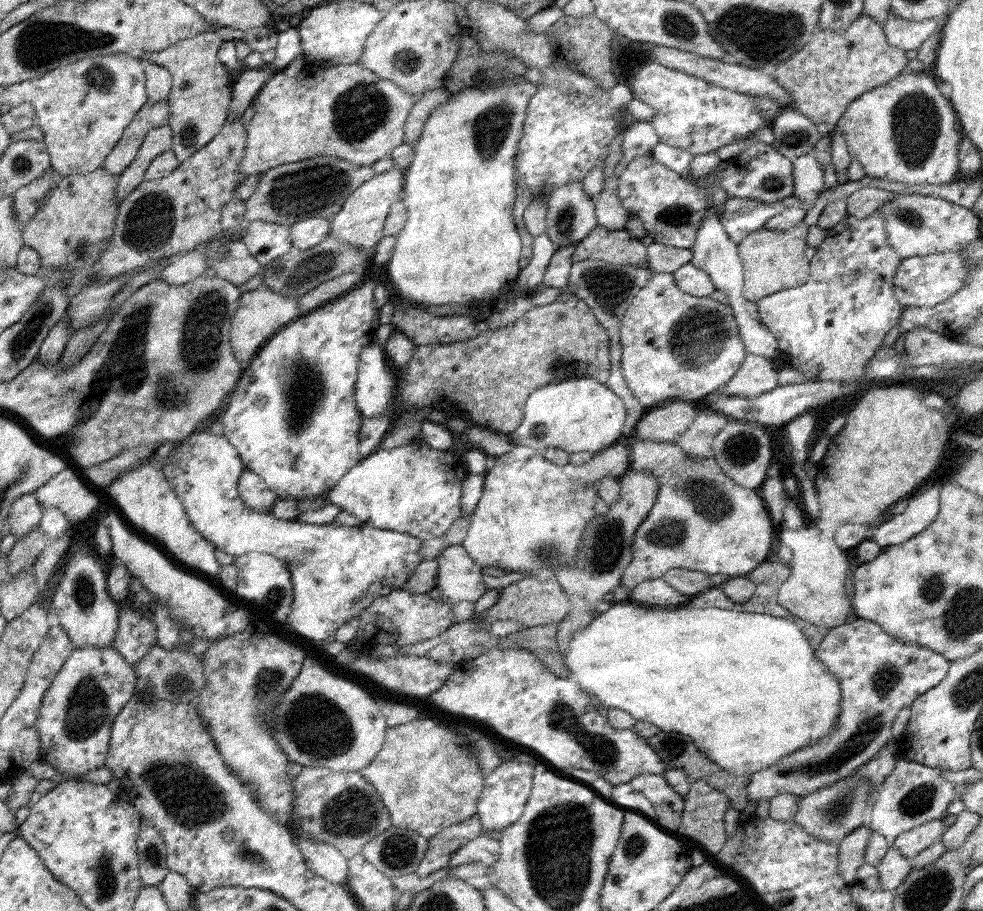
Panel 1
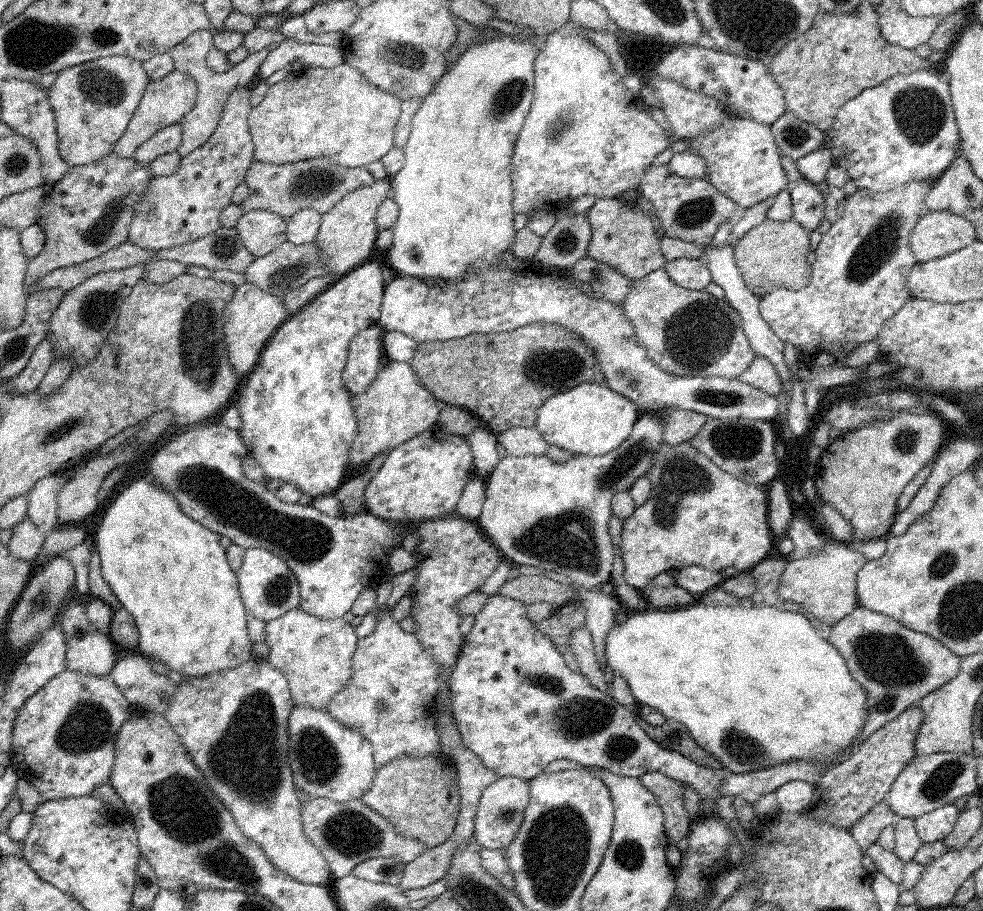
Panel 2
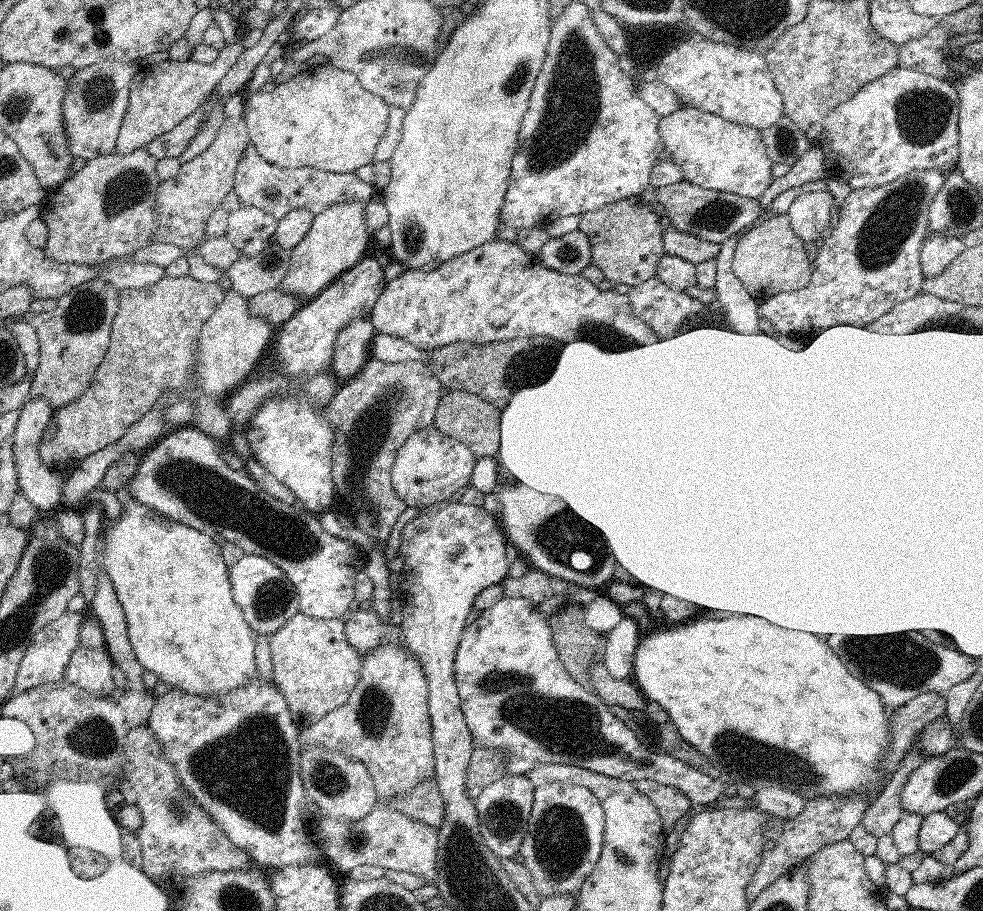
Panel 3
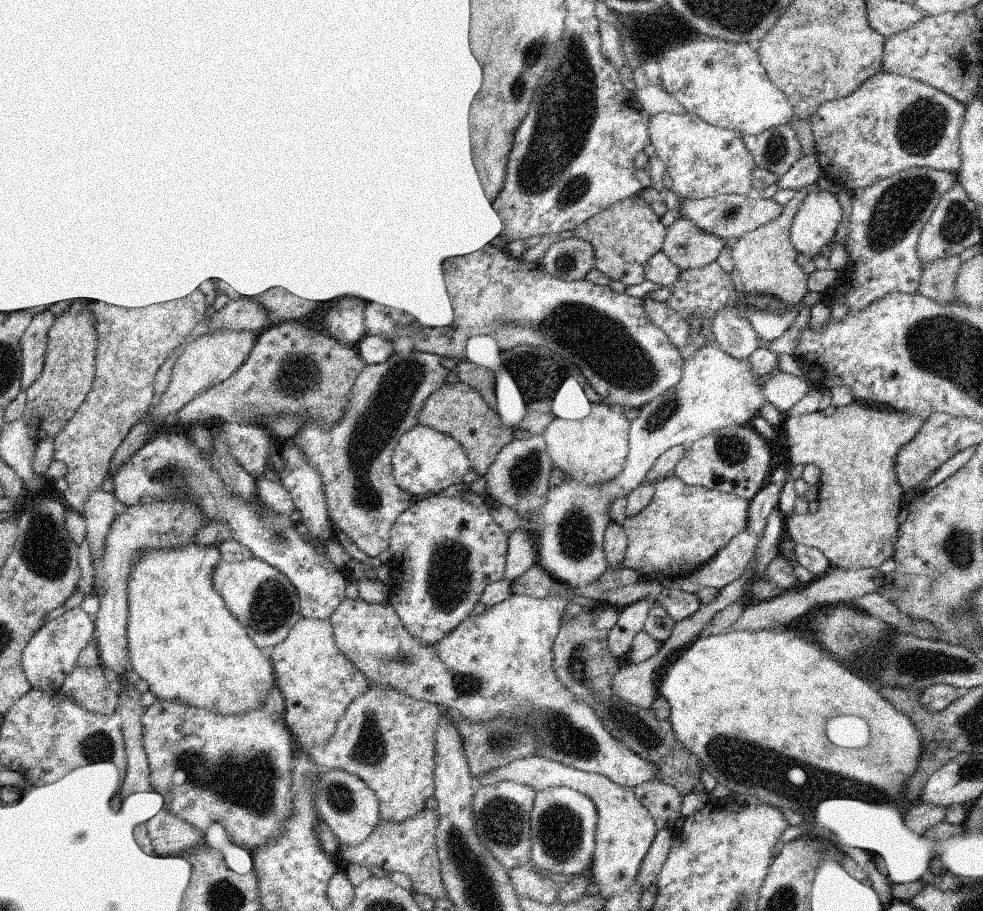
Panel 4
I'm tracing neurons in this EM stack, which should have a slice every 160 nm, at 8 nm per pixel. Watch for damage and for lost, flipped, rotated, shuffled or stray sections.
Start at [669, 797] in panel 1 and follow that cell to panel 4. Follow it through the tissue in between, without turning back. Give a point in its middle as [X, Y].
[665, 802]

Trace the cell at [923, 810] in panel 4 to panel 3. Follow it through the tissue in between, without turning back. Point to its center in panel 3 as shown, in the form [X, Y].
[905, 836]

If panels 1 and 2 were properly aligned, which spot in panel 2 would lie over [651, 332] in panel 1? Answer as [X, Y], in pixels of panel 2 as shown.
[654, 327]

